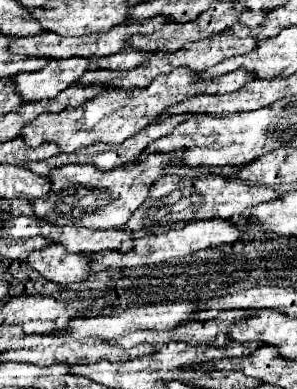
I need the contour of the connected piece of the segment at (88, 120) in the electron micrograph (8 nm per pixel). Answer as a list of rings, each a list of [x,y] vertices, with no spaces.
[[[179,66],[169,74],[157,76],[147,88],[143,90],[103,90],[91,100],[85,100],[77,108],[67,108],[57,114],[41,114],[33,122],[29,122],[21,136],[27,140],[27,146],[39,146],[41,142],[55,142],[59,144],[61,152],[75,152],[79,148],[87,148],[95,142],[107,142],[107,144],[119,144],[125,138],[133,136],[135,132],[143,130],[149,126],[155,118],[157,112],[165,112],[169,106],[185,102],[189,96],[195,94],[225,94],[239,90],[247,82],[251,82],[251,74],[243,74],[243,70],[229,72],[219,78],[199,78],[199,74],[191,74],[187,66]]]

